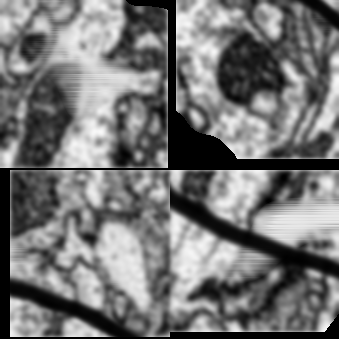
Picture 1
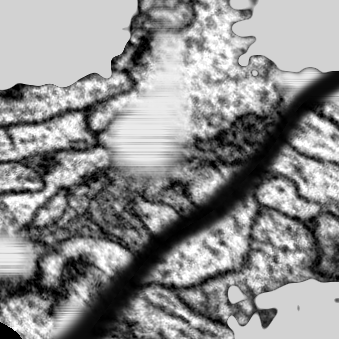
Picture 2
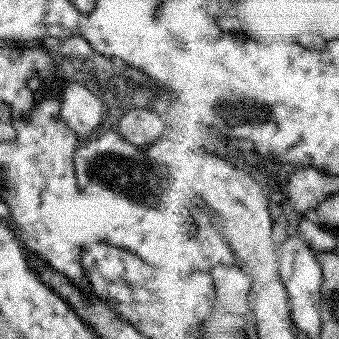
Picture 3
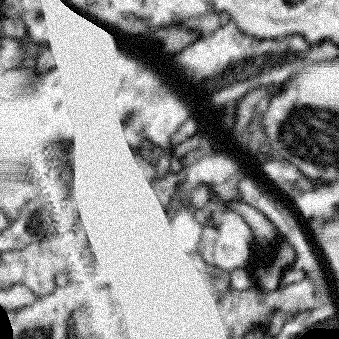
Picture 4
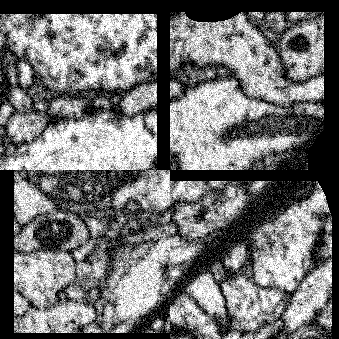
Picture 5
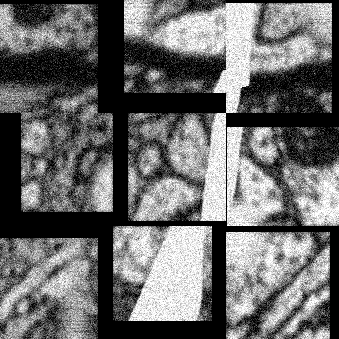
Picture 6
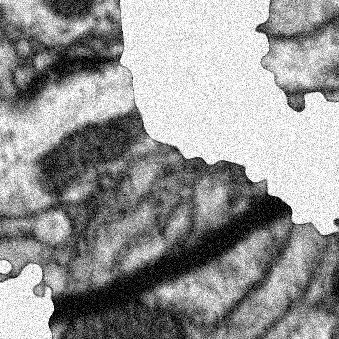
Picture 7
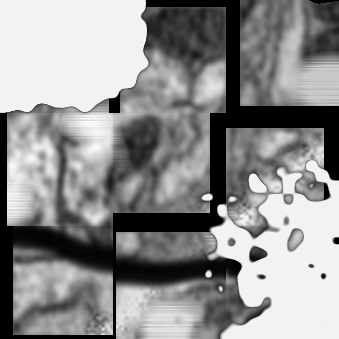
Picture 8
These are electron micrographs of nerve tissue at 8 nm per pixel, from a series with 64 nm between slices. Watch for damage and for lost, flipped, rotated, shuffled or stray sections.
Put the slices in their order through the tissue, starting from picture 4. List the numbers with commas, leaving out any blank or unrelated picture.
4, 5, 1, 6, 7, 8, 3, 2

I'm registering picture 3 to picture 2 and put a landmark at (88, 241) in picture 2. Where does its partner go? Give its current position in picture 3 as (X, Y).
(79, 85)

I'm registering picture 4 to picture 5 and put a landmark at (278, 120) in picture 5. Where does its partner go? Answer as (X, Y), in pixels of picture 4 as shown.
(278, 55)

